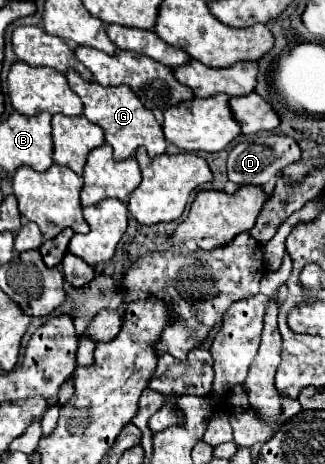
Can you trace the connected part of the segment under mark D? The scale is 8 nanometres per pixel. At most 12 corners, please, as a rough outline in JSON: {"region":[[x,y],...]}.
{"region":[[282,135],[242,137],[228,155],[236,187],[264,185],[300,147]]}

